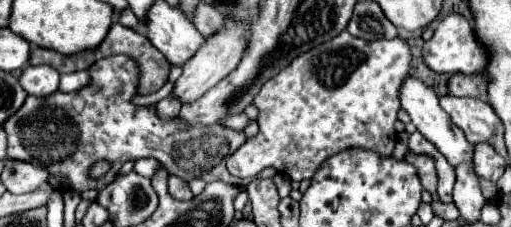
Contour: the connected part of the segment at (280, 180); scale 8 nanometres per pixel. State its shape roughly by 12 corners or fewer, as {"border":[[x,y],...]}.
{"border":[[281,173],[273,177],[281,197],[291,193],[291,179]]}

